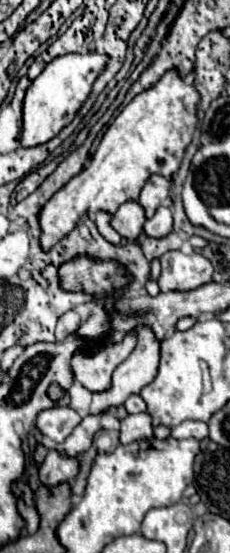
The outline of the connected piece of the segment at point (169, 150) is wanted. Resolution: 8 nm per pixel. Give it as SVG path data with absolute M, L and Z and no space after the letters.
M169 70L155 86L151 86L149 90L141 92L139 96L135 96L135 100L131 104L127 104L123 108L123 112L113 120L113 124L107 128L95 156L91 158L89 166L85 166L83 172L79 172L77 176L73 176L41 210L39 214L39 222L41 222L41 246L43 250L49 250L51 246L55 246L63 236L67 236L77 220L87 214L89 210L97 212L97 210L105 210L115 214L117 208L129 200L137 200L137 196L141 194L141 188L145 186L145 180L149 180L149 176L153 174L161 174L165 178L171 178L185 154L185 148L191 144L193 138L193 130L197 124L197 102L199 102L199 94L193 86L187 86L187 82L183 78L179 78L179 74L175 70Z

